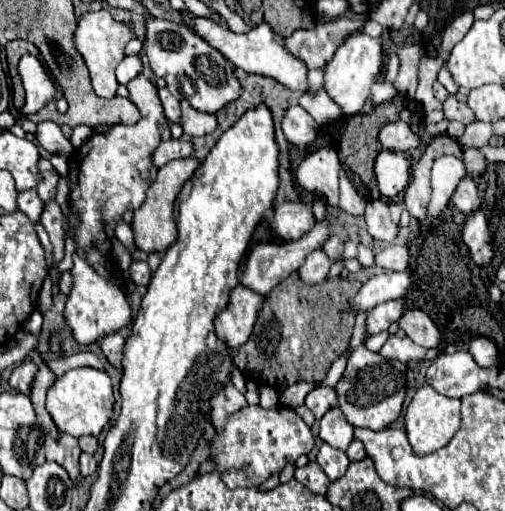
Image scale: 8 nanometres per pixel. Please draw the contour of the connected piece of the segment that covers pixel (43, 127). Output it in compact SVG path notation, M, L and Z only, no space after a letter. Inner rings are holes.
M40 122L38 124L38 130L36 130L36 140L50 154L70 156L72 150L74 150L74 146L70 144L70 140L62 134L60 126L54 124L54 122Z

